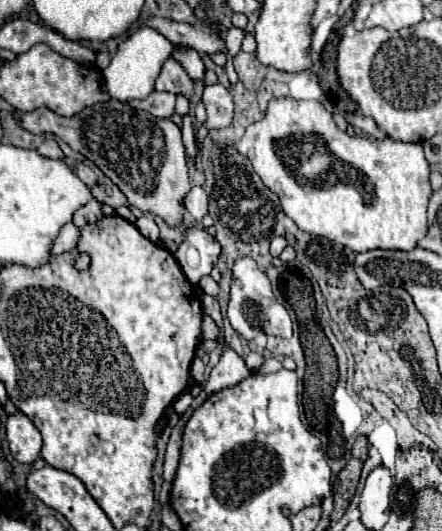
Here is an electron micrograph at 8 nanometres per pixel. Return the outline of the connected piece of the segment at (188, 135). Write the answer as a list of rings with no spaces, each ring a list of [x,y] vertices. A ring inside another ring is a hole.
[[[184,117],[182,119],[182,141],[184,141],[184,147],[186,147],[188,163],[192,165],[194,155],[196,155],[196,149],[194,149],[194,131],[192,131],[192,119],[190,117]]]

